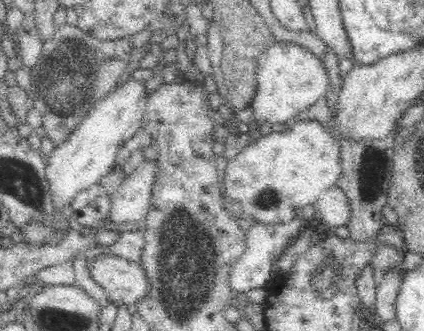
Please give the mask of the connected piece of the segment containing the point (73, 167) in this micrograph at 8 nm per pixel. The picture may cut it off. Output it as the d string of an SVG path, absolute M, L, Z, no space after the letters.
M131 74L125 82L98 98L68 140L47 156L46 171L57 207L67 212L67 205L79 190L95 184L116 165L117 152L142 124L148 96L147 83Z

